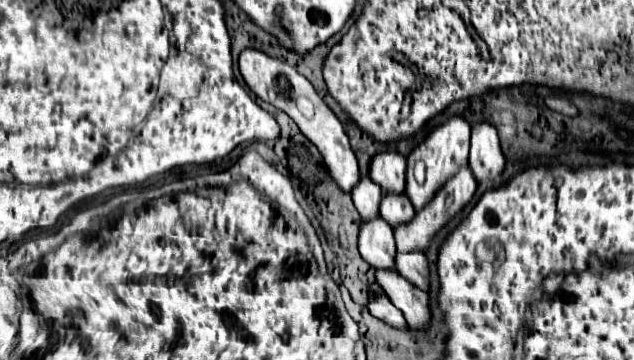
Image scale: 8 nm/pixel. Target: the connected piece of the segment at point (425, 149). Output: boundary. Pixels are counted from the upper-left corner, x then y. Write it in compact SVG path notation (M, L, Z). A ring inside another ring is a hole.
M451 116L445 124L433 128L407 156L407 184L405 190L407 194L411 194L411 202L415 206L415 210L419 210L419 206L427 204L427 198L431 198L431 194L435 194L435 190L439 190L439 186L443 186L443 178L447 178L447 174L455 174L455 170L459 170L459 166L463 166L463 162L467 162L467 146L469 146L469 122L463 116ZM415 160L423 160L427 166L427 180L423 184L417 184L415 176L413 176L413 164Z

